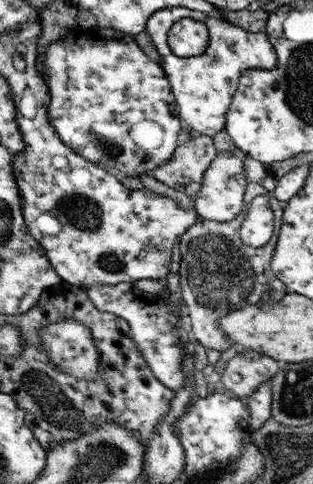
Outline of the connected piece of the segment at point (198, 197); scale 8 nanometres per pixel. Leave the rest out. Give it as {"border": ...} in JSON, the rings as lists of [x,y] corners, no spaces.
{"border":[[[235,147],[235,152],[221,152],[215,158],[213,165],[206,172],[203,189],[192,198],[196,215],[199,218],[217,221],[219,223],[230,222],[232,219],[243,215],[245,212],[245,193],[250,183],[246,179],[243,167],[243,159],[250,153],[243,152]]]}

